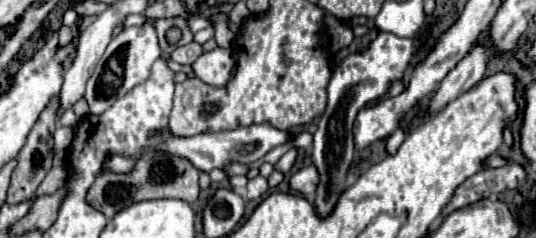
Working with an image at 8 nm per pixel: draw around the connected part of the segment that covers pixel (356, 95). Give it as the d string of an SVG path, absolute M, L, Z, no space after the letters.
M380 32L378 38L364 50L350 54L332 74L328 84L328 106L318 120L318 130L314 132L312 144L312 162L316 170L320 170L320 186L312 198L316 212L320 218L326 218L336 206L336 198L348 188L348 170L354 162L354 134L352 124L360 108L380 100L386 96L390 84L402 78L408 62L412 60L414 52L422 46L420 38L398 38L388 32Z

